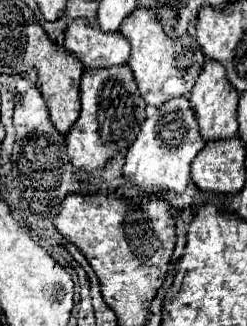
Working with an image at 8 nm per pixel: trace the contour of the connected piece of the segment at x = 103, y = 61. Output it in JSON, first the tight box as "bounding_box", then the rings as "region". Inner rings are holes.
{"bounding_box":[62,19,130,69],"region":[[[76,19],[68,25],[62,47],[76,55],[86,69],[126,65],[130,57],[130,43],[118,31],[104,33],[84,19]]]}

